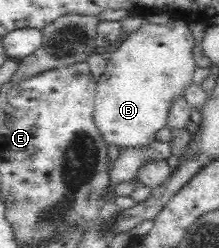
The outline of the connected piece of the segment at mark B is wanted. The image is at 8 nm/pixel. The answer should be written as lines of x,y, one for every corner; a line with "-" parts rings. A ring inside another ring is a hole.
174,20
167,24
154,24
148,21
135,32
124,34
123,42
111,52
105,72
96,82
94,96
94,124
101,132
107,145
121,149
143,147
156,140
156,133
167,127
169,104
175,96
183,95
183,88
192,82
196,63
192,50
195,46
191,30
184,20

